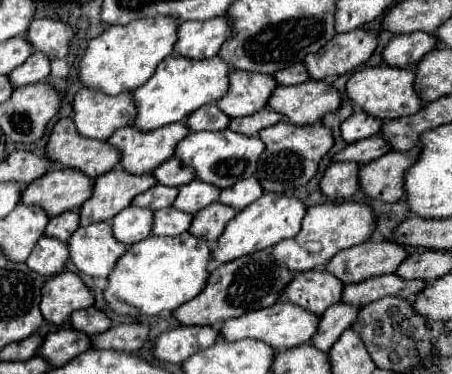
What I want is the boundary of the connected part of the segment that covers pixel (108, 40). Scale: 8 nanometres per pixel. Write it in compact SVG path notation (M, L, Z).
M147 17L127 25L113 25L103 35L91 39L79 63L79 81L89 89L99 89L107 95L119 95L125 89L137 89L153 77L159 61L173 53L177 41L179 19L175 17Z

